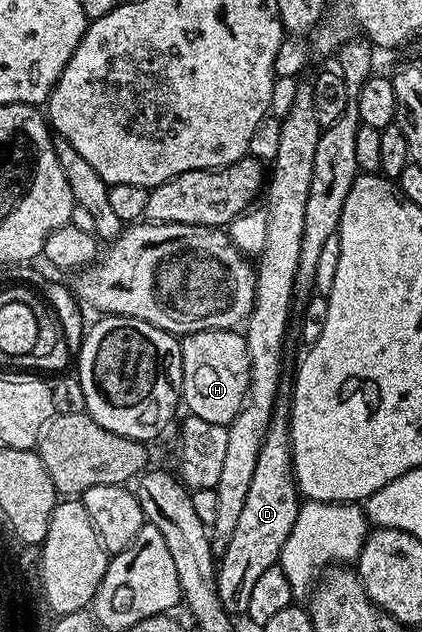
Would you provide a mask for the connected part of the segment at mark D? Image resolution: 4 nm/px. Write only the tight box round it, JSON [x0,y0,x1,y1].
[217,404,303,615]

